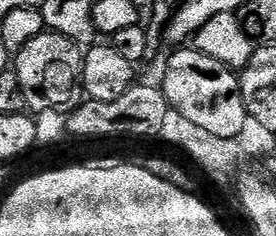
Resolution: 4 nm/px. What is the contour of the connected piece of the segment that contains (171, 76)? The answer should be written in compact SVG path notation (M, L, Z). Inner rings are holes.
M180 47L169 53L172 54L164 65L162 88L171 108L219 139L237 136L249 117L248 108L242 99L237 70L224 61L206 55L199 47Z

